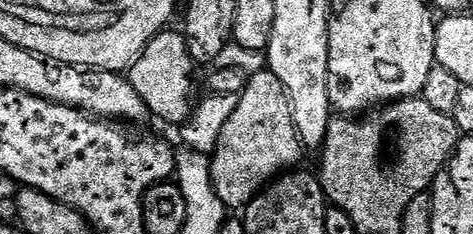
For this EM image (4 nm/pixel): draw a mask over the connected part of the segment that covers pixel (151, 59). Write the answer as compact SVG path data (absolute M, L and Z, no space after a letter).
M161 31L147 43L145 50L131 65L129 79L133 90L137 90L137 94L141 94L141 102L145 102L148 113L152 117L156 116L157 119L164 120L167 124L182 126L187 123L193 113L193 101L191 102L191 99L195 96L195 71L197 71L197 65L195 59L189 54L186 35L182 31L171 31Z

